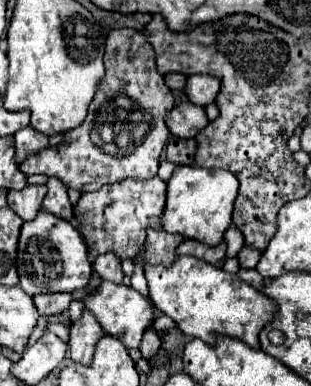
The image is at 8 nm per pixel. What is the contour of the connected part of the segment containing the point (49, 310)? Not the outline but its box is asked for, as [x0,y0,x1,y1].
[34,292,72,316]

